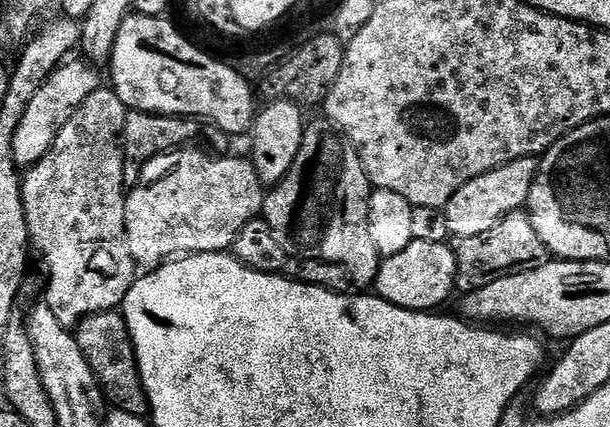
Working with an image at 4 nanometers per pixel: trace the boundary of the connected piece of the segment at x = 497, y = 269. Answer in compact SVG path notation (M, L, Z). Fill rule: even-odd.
M529 211L509 212L486 230L480 230L471 236L463 236L457 241L454 256L458 259L458 278L456 288L465 294L480 286L488 286L496 278L507 272L522 272L525 268L535 268L545 264L548 253L536 226L530 221Z

